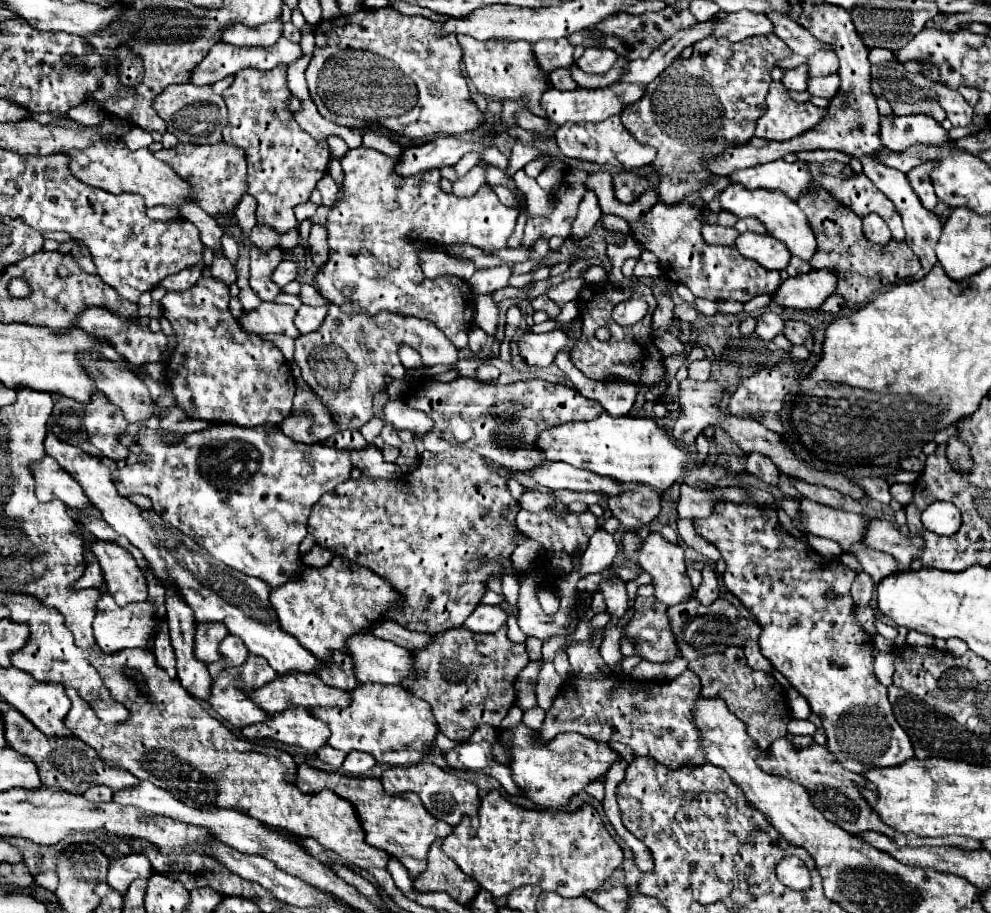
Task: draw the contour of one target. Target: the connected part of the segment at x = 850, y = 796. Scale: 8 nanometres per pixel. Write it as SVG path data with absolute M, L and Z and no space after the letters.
M786 735L770 745L770 755L768 757L758 757L758 765L766 769L770 775L786 777L792 781L798 781L804 785L810 793L812 803L822 811L822 815L836 825L840 825L848 833L866 833L866 831L876 831L892 841L896 841L898 847L910 845L910 837L904 833L898 833L896 829L890 829L888 825L882 825L882 819L878 813L874 813L874 807L862 797L862 789L874 789L870 781L866 781L862 775L854 775L846 771L832 753L828 753L826 747L818 745L812 735L800 737L800 735Z

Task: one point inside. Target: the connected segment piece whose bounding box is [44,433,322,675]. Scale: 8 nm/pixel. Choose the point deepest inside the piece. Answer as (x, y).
(215, 593)

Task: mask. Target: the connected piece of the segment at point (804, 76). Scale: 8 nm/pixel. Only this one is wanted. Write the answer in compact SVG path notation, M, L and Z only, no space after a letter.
M798 65L796 69L784 71L782 83L786 89L792 91L806 91L806 81L808 81L808 67L806 65Z

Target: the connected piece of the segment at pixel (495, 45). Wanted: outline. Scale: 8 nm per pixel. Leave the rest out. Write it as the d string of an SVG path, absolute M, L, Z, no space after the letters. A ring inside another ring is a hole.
M458 37L458 43L462 47L462 61L466 75L470 77L472 85L478 93L494 97L498 101L518 101L522 99L526 109L532 111L538 117L546 117L540 109L540 99L546 89L550 89L548 71L538 67L538 61L534 57L532 43L526 41L476 41L472 37Z

